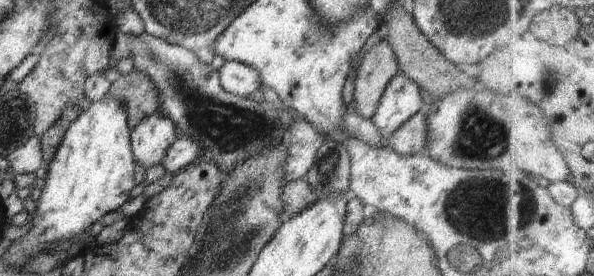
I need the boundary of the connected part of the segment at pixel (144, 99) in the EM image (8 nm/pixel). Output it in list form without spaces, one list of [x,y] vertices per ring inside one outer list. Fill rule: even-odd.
[[[137,70],[120,75],[110,85],[106,98],[116,98],[122,103],[131,129],[142,122],[143,118],[162,113],[158,91],[153,82]]]

